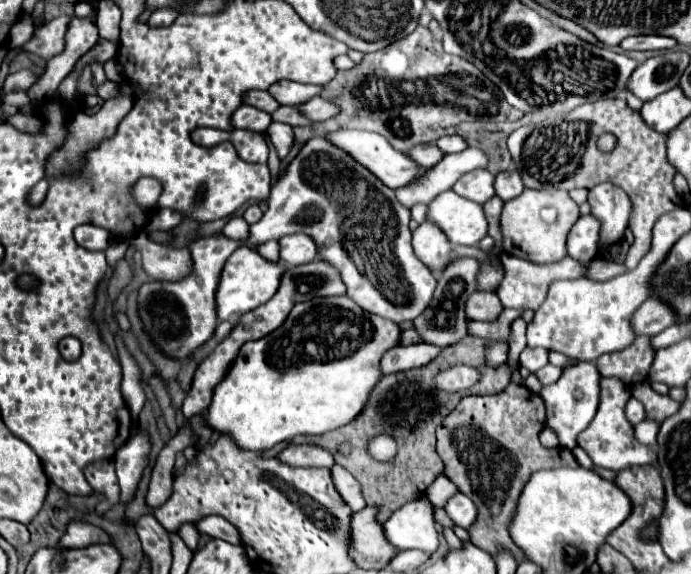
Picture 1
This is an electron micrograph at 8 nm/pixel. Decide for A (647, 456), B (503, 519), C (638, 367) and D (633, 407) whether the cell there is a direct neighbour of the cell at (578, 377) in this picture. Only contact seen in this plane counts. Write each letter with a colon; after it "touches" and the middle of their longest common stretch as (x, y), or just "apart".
A: touches (595, 413)
B: touches (544, 407)
C: touches (597, 369)
D: apart

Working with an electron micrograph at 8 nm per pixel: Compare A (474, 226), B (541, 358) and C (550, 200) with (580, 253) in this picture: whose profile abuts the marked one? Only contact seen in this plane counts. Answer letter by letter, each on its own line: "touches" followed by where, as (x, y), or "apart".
A: apart
B: apart
C: touches (567, 233)

